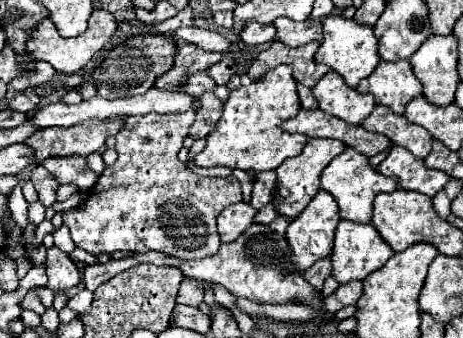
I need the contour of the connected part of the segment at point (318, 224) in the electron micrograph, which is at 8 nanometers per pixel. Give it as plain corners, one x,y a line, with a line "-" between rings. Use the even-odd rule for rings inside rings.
320,190
318,196
306,206
302,216
298,216
298,220
288,224
286,240
288,240
292,268
286,268
286,272
306,272
316,260
328,258
332,252
336,226
338,226
338,206
334,204
334,198
328,192

